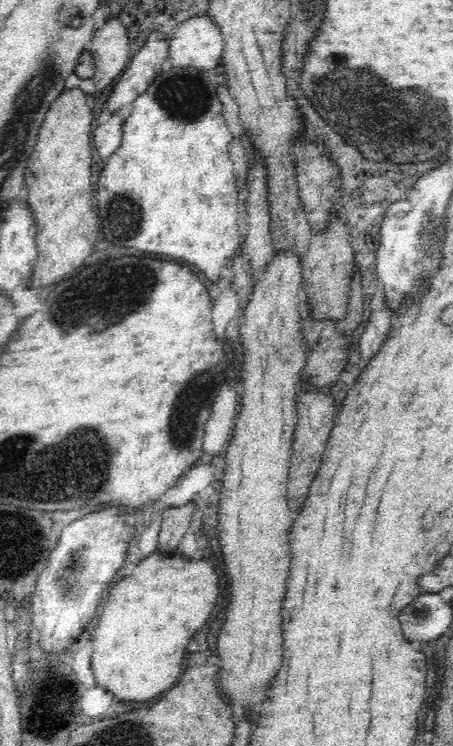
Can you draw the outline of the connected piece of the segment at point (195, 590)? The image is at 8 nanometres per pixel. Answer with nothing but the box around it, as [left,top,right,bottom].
[91,499,222,700]

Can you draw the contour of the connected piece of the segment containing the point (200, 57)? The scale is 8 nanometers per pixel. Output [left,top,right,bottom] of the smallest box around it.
[170,17,224,72]

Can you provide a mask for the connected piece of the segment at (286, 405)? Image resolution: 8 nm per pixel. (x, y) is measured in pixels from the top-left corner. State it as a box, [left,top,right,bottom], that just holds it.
[217,254,311,710]

